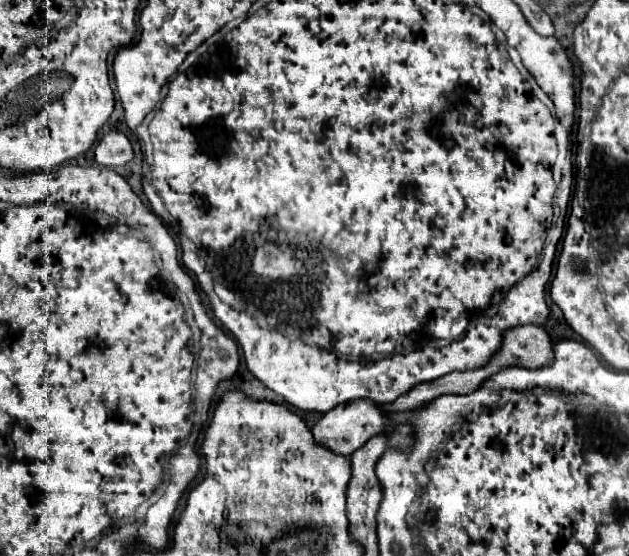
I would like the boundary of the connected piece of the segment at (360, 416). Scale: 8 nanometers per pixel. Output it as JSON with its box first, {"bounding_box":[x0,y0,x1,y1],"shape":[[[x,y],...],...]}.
{"bounding_box":[312,399,388,457],"shape":[[[358,399],[354,403],[342,403],[342,407],[334,407],[334,411],[328,411],[314,427],[312,427],[312,435],[314,441],[330,451],[334,451],[336,455],[344,455],[350,457],[356,449],[360,449],[370,437],[380,435],[384,425],[388,423],[386,413],[382,409],[378,409],[374,403],[366,403],[366,399]]]}

